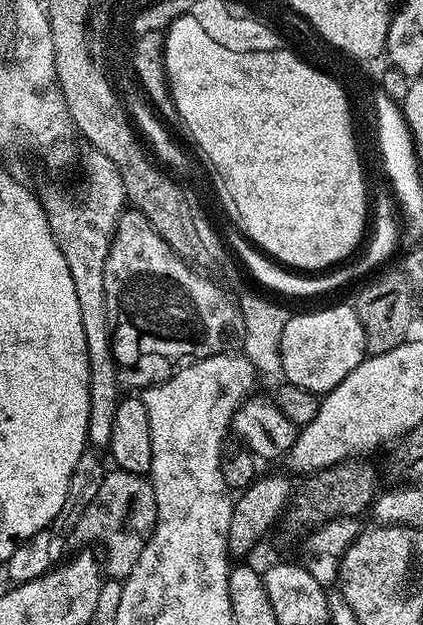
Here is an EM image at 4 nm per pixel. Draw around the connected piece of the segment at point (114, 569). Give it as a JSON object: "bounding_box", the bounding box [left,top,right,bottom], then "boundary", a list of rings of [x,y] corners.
{"bounding_box":[70,470,156,582],"boundary":[[[112,470],[105,475],[94,502],[86,506],[86,514],[78,518],[78,526],[70,533],[70,540],[80,544],[76,546],[105,544],[104,552],[108,555],[107,575],[109,577],[112,575],[116,582],[123,582],[130,574],[130,570],[134,570],[146,542],[152,539],[154,529],[156,529],[156,499],[151,479]]]}

